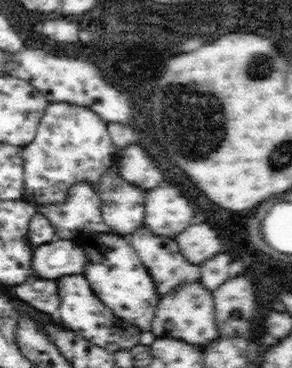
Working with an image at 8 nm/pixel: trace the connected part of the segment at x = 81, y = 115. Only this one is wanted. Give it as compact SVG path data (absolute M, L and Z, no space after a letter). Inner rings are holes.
M49 103L40 119L35 138L21 149L22 178L24 178L24 195L21 201L40 207L45 204L64 204L69 192L79 184L88 184L101 193L102 179L114 170L117 150L106 130L106 122L87 107L78 107L70 103Z

